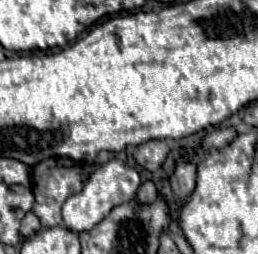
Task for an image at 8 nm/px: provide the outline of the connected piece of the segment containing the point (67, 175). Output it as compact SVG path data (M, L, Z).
M48 158L44 162L38 162L32 172L30 172L30 178L32 178L32 192L34 192L34 206L32 206L32 212L40 218L42 226L46 228L54 228L54 226L60 226L62 224L62 216L60 216L60 208L62 204L66 202L66 198L70 198L72 194L78 194L82 192L84 188L84 182L86 178L98 168L100 164L98 162L92 162L92 164L78 164L70 158Z

